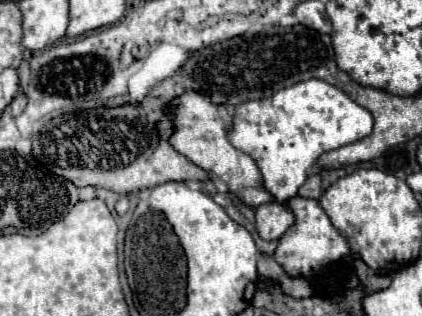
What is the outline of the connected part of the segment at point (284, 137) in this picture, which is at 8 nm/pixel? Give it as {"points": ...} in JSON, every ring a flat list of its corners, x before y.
{"points":[[308,79,280,89,270,99,236,105,228,127,228,139,236,149,248,153,256,161,264,189,274,199,288,201,296,197,308,169,318,163,322,153,364,139,370,135,372,127,374,117,370,111,352,101,342,89,322,79]]}

